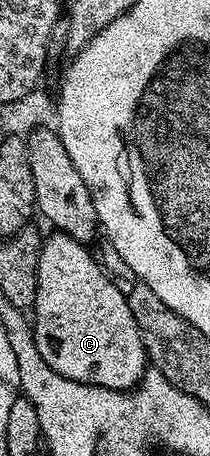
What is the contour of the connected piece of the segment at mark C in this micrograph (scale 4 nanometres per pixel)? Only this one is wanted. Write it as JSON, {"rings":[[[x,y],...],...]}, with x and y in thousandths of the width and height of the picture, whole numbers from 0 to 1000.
{"rings":[[[281,507],[248,515],[219,515],[195,529],[176,643],[148,678],[157,739],[186,776],[205,776],[205,794],[224,794],[262,820],[300,820],[300,829],[338,829],[357,838],[600,855],[652,849],[700,814],[700,783],[662,715],[643,715],[643,697],[624,689],[610,647],[519,616],[514,601],[462,581],[410,537]]]}

